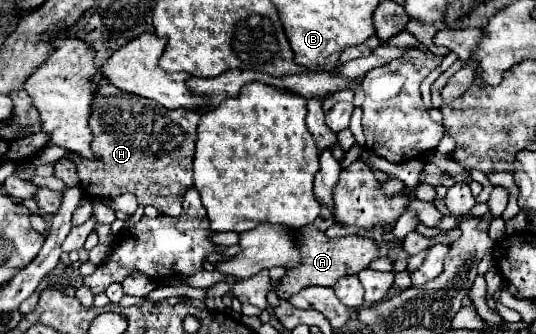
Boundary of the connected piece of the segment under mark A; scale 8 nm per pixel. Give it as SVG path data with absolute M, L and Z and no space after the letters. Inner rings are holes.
M306 226L298 230L298 246L302 252L302 262L296 268L288 268L286 276L282 278L282 284L278 288L278 298L290 298L292 294L300 292L308 286L334 286L336 280L358 274L360 270L368 268L370 262L378 258L378 244L372 238L361 236L346 236L329 238L316 226ZM332 240L332 242L330 242Z

